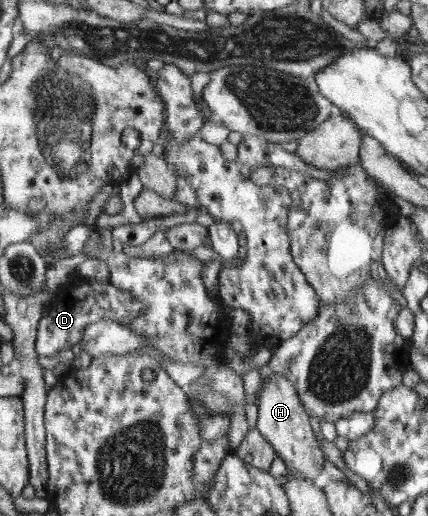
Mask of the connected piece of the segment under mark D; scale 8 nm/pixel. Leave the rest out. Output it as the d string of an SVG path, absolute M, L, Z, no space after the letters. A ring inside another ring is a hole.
M78 277L75 285L62 285L59 296L52 300L42 312L34 344L38 356L55 357L63 349L79 344L87 326L108 320L114 323L131 324L146 311L143 303L131 293L122 291L110 281L96 281L94 278Z

